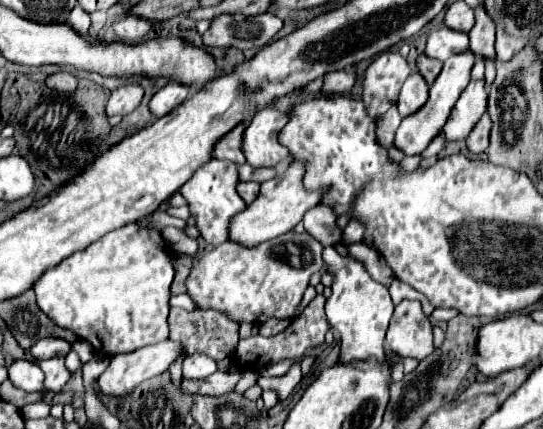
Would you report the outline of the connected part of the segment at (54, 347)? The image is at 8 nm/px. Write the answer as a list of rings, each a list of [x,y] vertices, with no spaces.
[[[47,337],[47,339],[37,341],[29,351],[37,361],[43,361],[43,359],[51,359],[55,355],[67,355],[71,351],[71,345],[67,341],[63,341],[63,339]]]

